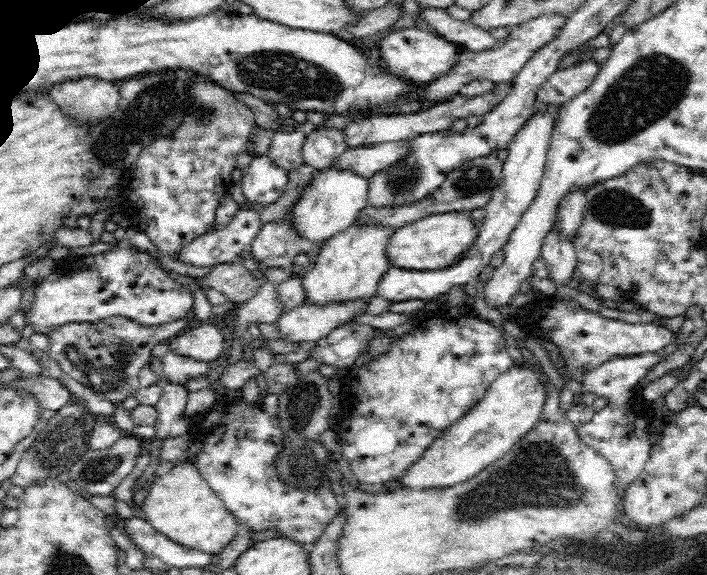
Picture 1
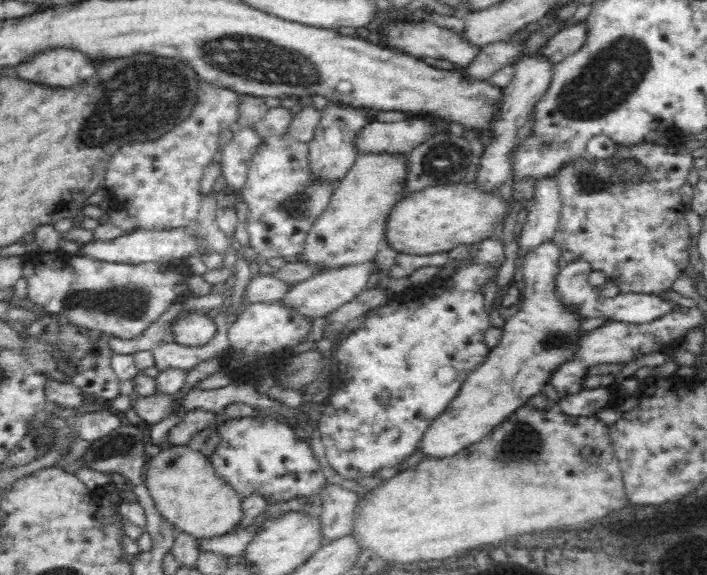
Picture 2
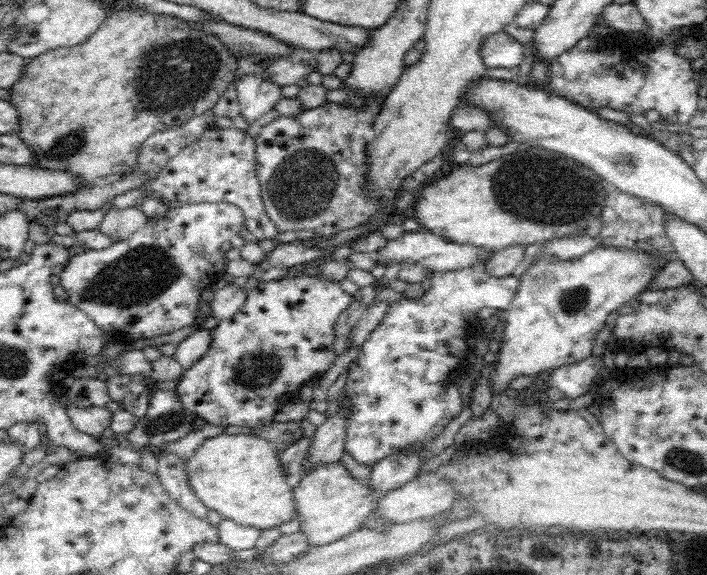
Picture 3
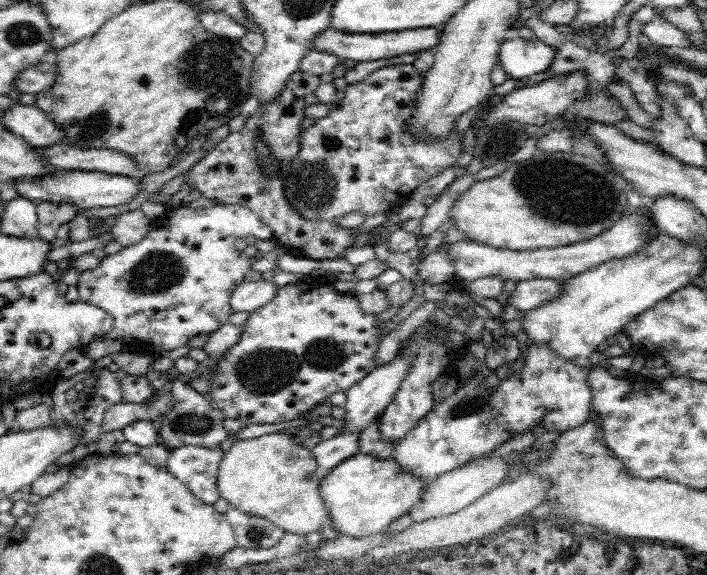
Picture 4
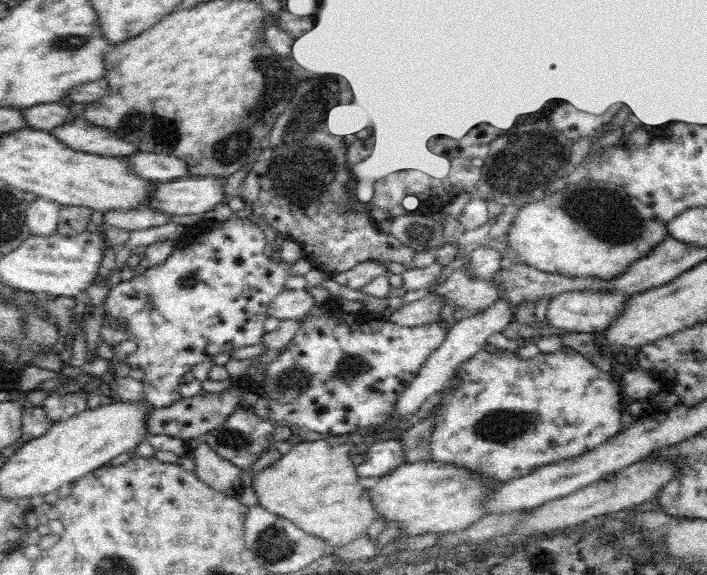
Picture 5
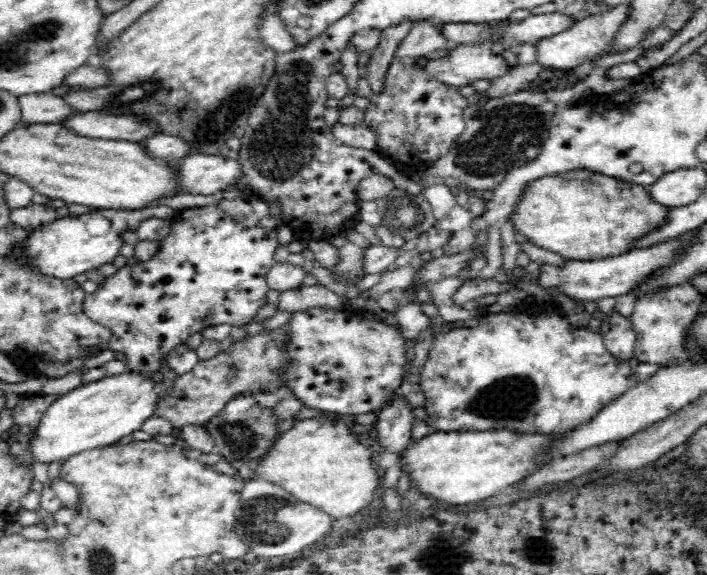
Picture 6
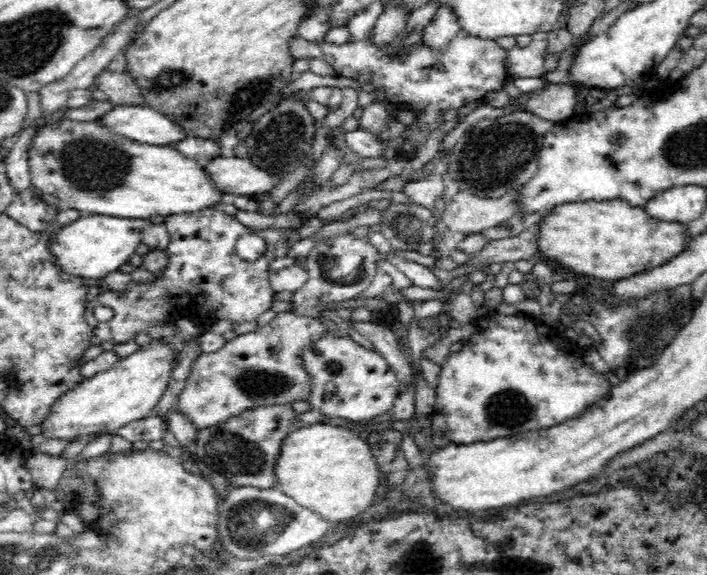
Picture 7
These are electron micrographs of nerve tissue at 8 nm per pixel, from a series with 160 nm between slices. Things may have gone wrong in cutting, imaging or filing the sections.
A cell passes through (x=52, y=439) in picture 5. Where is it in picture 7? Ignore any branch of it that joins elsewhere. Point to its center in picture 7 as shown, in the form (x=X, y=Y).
(x=102, y=404)

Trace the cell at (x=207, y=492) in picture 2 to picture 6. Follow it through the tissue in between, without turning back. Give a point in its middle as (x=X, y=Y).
(x=318, y=461)

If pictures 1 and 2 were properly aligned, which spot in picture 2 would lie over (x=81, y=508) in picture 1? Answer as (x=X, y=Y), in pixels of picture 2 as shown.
(x=66, y=502)

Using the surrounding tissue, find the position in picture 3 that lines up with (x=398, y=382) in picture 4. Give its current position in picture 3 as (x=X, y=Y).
(x=393, y=376)

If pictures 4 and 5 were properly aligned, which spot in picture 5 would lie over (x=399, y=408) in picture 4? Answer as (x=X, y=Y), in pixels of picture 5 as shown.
(x=418, y=428)

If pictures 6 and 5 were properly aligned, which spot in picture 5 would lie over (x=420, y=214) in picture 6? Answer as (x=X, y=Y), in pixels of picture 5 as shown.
(x=444, y=235)

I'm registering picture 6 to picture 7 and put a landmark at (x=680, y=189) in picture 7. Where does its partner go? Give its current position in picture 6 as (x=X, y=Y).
(x=686, y=164)

